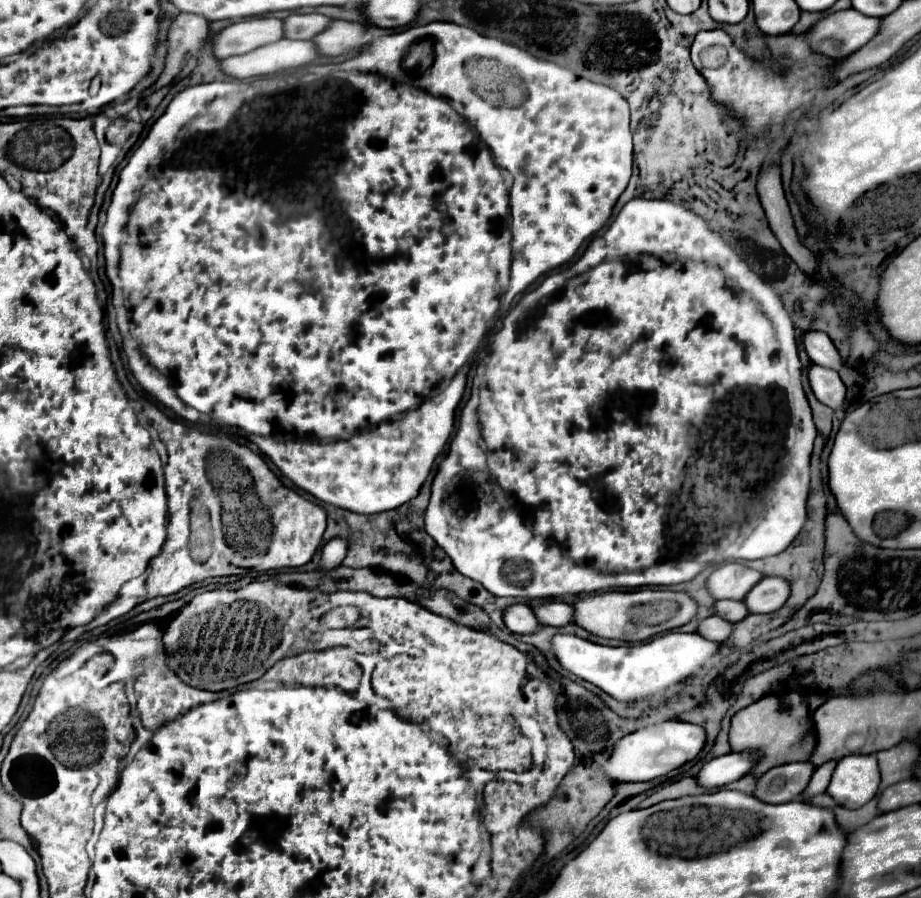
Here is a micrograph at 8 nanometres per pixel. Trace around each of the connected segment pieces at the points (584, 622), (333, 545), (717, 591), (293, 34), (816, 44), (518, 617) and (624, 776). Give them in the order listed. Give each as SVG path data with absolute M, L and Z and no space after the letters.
M640 589L640 591L606 591L574 603L574 623L586 631L618 641L648 641L662 631L686 625L696 615L696 601L684 591Z
M342 537L330 539L324 545L324 549L322 549L322 565L320 565L320 571L326 573L326 571L336 569L344 561L346 553L348 553L348 541L346 539L342 539Z
M742 563L720 565L708 577L708 591L714 599L742 599L764 575Z
M290 15L284 19L288 39L314 39L332 23L326 15Z
M846 9L818 21L808 37L814 51L832 59L842 59L862 49L880 31L882 19L868 17L856 9Z
M512 605L506 609L504 613L504 623L512 633L518 635L530 635L536 633L542 625L538 621L538 617L534 615L534 611L528 605Z
M666 721L622 737L620 743L616 743L614 753L604 771L612 781L650 781L666 775L672 769L678 769L686 761L692 761L704 749L704 745L706 745L704 727L686 721Z

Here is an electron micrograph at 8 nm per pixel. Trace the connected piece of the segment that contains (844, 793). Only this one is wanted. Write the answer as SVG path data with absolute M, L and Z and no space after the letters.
M848 755L836 765L828 793L846 809L866 805L880 785L880 769L876 755Z

